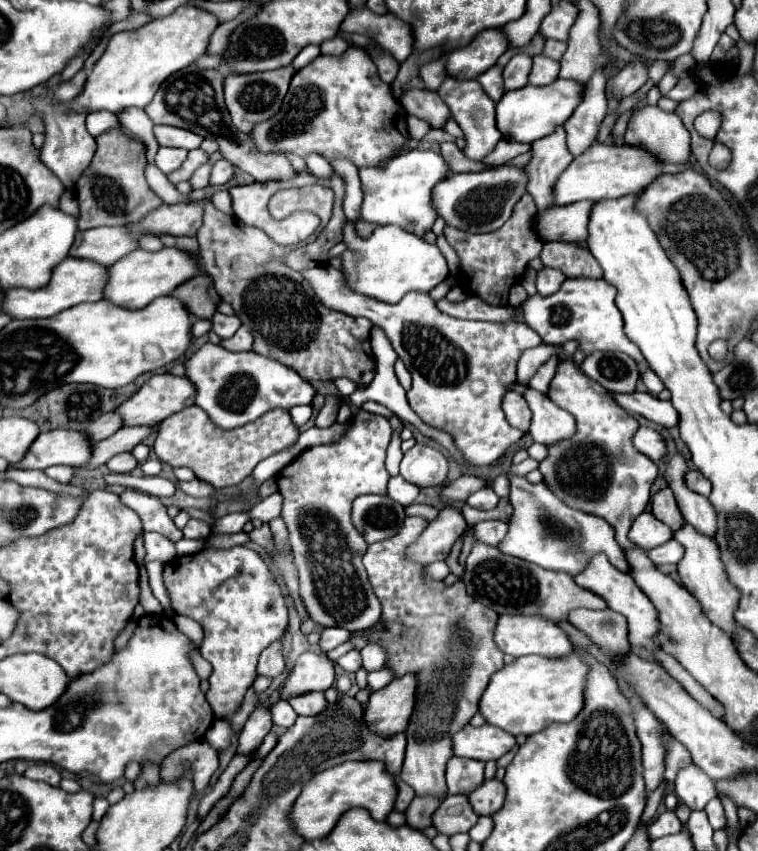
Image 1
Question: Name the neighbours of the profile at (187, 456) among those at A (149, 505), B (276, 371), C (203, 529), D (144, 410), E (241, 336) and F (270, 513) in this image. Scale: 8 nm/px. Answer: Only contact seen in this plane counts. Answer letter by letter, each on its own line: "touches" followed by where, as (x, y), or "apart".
A: apart
B: touches (237, 426)
C: apart
D: touches (175, 412)
E: apart
F: apart

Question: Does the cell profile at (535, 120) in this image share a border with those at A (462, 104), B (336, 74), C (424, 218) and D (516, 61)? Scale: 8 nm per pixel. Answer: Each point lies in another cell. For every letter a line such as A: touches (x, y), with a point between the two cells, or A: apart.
A: touches (495, 121)
B: apart
C: apart
D: touches (517, 88)

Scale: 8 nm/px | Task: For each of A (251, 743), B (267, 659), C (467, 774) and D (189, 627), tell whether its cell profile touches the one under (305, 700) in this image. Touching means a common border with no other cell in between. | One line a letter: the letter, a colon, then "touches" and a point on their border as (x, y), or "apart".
A: apart
B: apart
C: apart
D: apart

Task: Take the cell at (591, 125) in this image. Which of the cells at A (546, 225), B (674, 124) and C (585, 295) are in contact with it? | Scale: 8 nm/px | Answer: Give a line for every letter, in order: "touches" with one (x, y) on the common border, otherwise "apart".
A: apart
B: apart
C: apart

